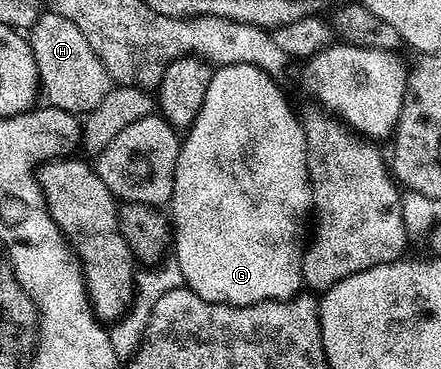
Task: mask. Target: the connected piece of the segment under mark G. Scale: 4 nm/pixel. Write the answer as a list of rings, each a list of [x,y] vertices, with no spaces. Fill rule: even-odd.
[[[234,63],[233,65],[225,65],[224,67],[215,67],[211,73],[209,89],[205,92],[205,101],[201,101],[201,109],[197,113],[197,117],[193,121],[193,125],[186,128],[185,134],[182,136],[179,144],[179,156],[177,157],[177,165],[175,166],[173,193],[171,194],[171,202],[169,204],[169,219],[173,224],[173,258],[181,265],[181,273],[183,274],[184,284],[190,287],[193,293],[197,293],[197,297],[201,297],[205,301],[228,303],[234,307],[243,307],[247,303],[264,303],[270,299],[292,299],[293,296],[300,294],[305,287],[303,282],[303,252],[305,250],[305,235],[303,239],[303,230],[305,230],[306,227],[308,230],[309,216],[313,211],[313,204],[311,202],[311,178],[307,172],[307,134],[303,131],[300,116],[295,116],[295,111],[291,108],[290,101],[283,96],[282,89],[275,83],[278,82],[276,82],[272,76],[268,75],[267,72],[262,71],[257,65]]]

